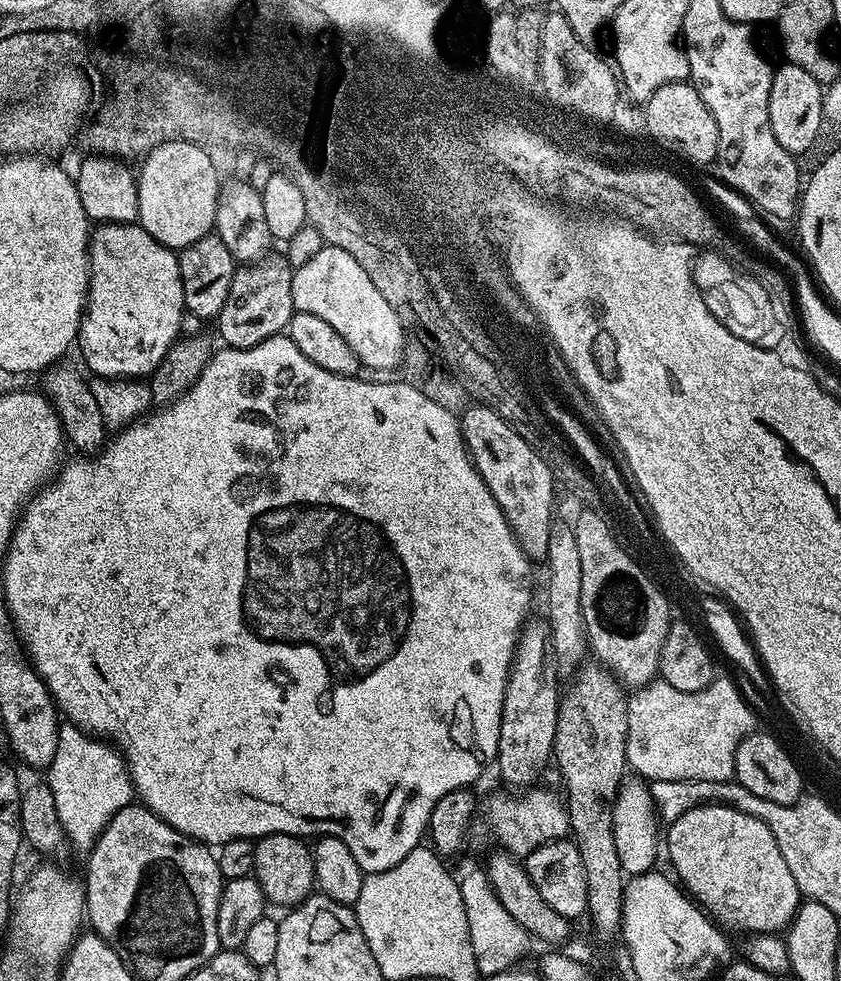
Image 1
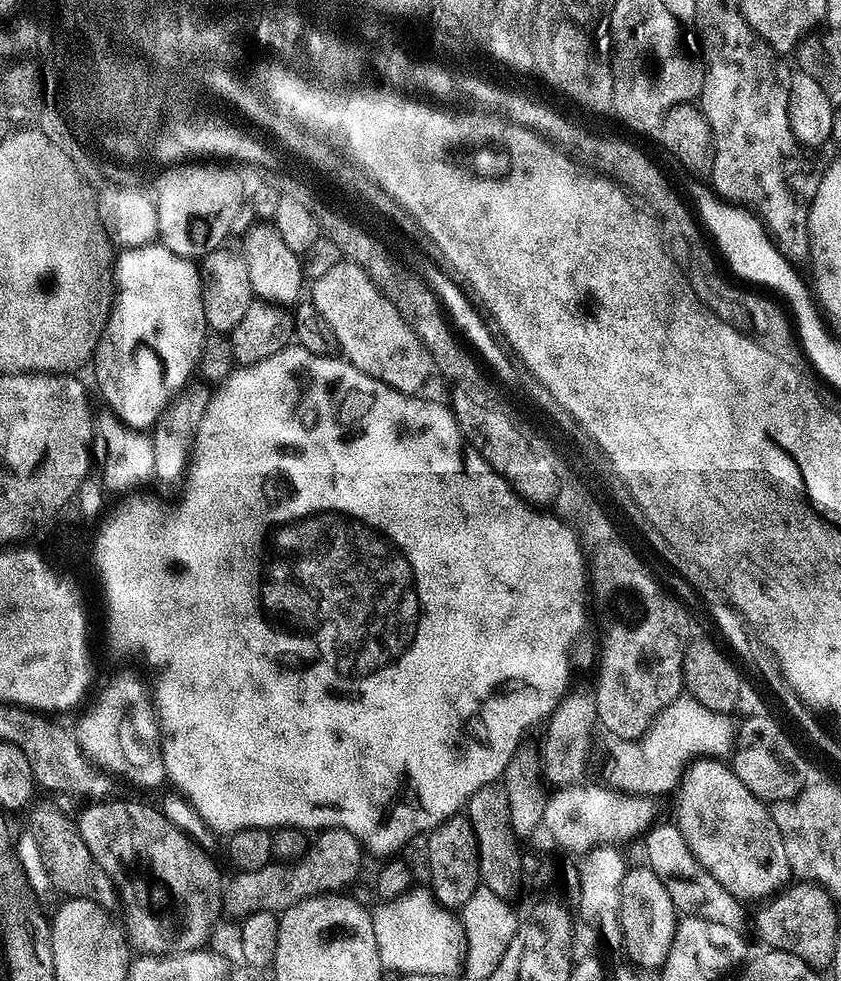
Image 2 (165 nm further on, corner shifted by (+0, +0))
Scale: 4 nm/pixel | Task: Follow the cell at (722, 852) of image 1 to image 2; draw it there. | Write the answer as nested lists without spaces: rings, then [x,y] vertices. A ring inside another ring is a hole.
[[[693,759],[683,769],[674,797],[674,823],[686,838],[686,846],[731,896],[768,898],[789,883],[792,868],[769,805],[746,790],[723,759]]]

